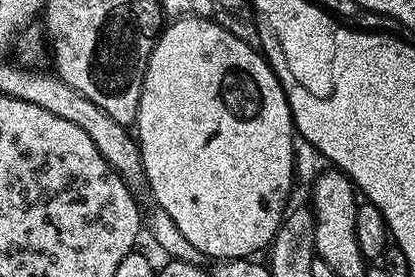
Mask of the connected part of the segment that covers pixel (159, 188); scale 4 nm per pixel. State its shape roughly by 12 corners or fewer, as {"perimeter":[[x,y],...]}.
{"perimeter":[[163,27],[148,192],[203,257],[269,249],[296,129],[265,56]]}

